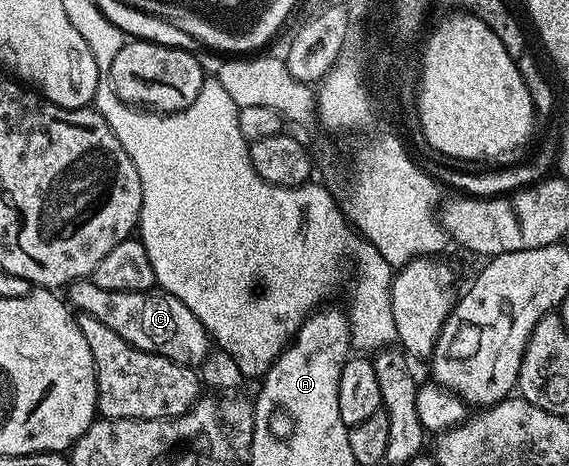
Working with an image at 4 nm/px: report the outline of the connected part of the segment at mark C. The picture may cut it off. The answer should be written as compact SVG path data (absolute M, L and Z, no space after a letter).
M86 277L70 283L66 287L65 298L79 314L88 314L93 316L93 320L101 320L105 328L113 328L121 340L133 344L133 348L141 348L141 352L153 352L182 366L197 368L213 349L211 335L201 320L197 320L197 316L193 316L193 312L189 312L189 308L177 300L177 296L167 294L164 290L109 292L109 288L97 288L97 284Z

